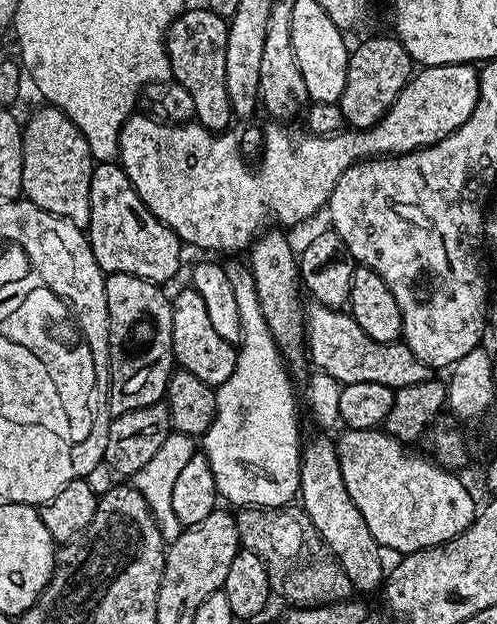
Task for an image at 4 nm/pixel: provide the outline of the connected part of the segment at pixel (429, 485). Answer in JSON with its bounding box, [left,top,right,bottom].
[335,428,479,556]

